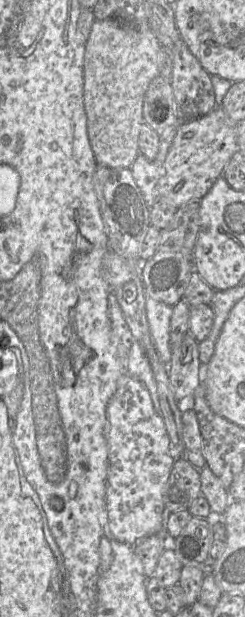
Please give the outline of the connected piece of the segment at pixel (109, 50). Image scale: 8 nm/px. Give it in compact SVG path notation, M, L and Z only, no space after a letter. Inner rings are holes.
M117 18L95 19L84 55L84 108L88 137L98 164L130 168L139 154L143 101L150 82L160 74L164 48L149 26L135 27Z

